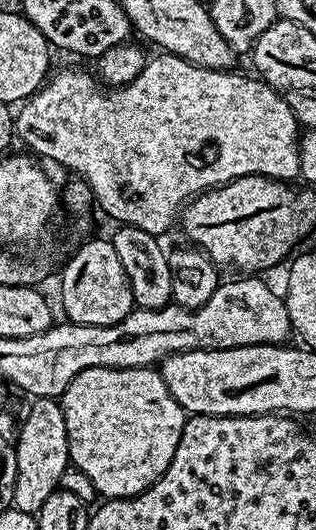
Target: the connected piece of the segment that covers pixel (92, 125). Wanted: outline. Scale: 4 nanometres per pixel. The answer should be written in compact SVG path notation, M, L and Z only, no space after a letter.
M162 52L157 56L161 57L150 56L146 60L143 71L139 71L139 75L135 75L132 83L116 87L103 87L102 82L90 70L90 74L85 69L61 69L58 73L56 70L45 84L16 110L16 136L23 144L30 145L34 149L32 152L38 158L46 157L47 160L54 161L55 164L62 165L65 169L70 169L73 172L70 174L84 179L89 184L89 190L93 193L96 208L100 212L102 209L111 220L117 221L113 223L139 227L139 231L147 231L155 238L160 238L161 233L167 232L172 225L175 225L175 218L178 216L179 210L190 198L207 189L216 189L217 186L225 185L228 181L234 181L240 177L271 177L274 181L288 182L300 178L299 126L291 107L285 102L284 96L278 90L253 75L244 77L243 74L237 73L238 71L199 67L173 53Z

